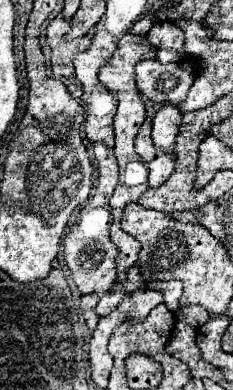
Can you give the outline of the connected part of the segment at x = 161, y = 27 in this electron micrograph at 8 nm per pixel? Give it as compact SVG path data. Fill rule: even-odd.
M164 22L164 24L154 24L148 34L146 34L148 42L154 46L154 48L172 48L176 50L182 58L190 58L190 54L184 52L184 32L180 32L180 28L176 24L170 24L170 22Z

